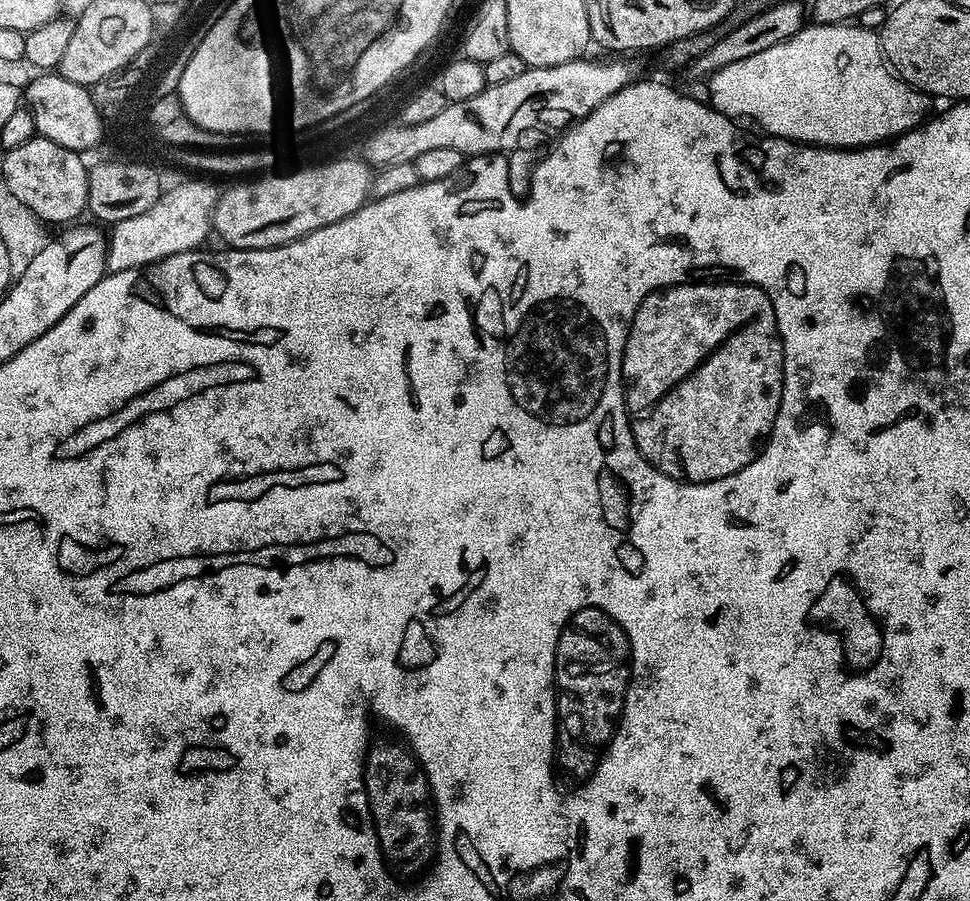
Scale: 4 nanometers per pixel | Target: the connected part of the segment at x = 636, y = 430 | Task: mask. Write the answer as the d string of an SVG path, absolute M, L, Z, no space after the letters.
M770 310L751 320L749 324L743 324L733 336L728 337L715 352L712 352L706 359L692 371L682 382L673 386L665 396L647 413L639 417L640 421L632 424L632 436L636 439L638 450L644 458L652 463L662 474L666 474L675 480L682 480L685 484L709 484L715 480L726 478L738 470L742 470L756 459L760 454L760 449L764 447L768 435L772 432L772 427L776 421L776 415L782 402L782 386L784 385L784 347L780 331L776 325L776 316Z

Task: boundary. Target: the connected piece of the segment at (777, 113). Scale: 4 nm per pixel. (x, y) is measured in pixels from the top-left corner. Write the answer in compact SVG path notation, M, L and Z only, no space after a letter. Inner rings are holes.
M856 22L805 26L786 42L770 46L770 50L722 66L707 83L712 107L725 116L749 116L764 127L767 135L781 136L798 144L814 144L818 148L870 148L904 136L911 128L919 128L929 115L929 97L892 71L880 45L879 31L862 28Z

